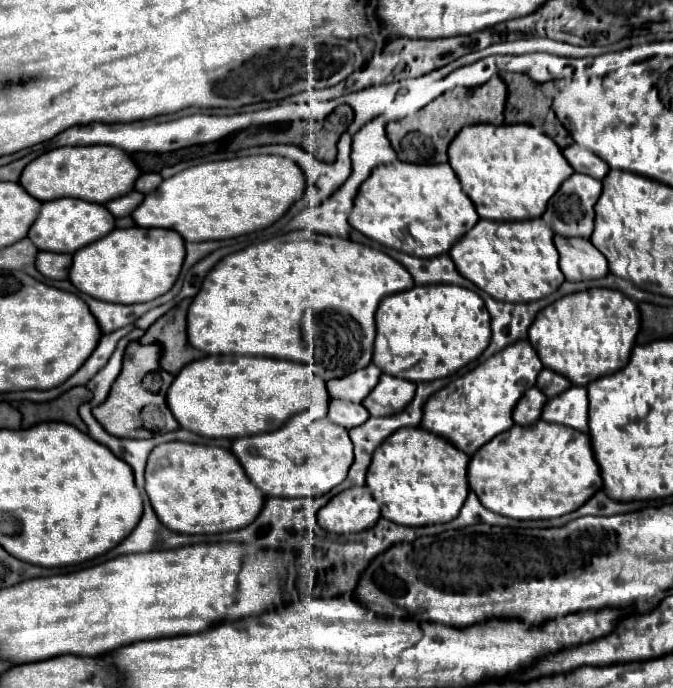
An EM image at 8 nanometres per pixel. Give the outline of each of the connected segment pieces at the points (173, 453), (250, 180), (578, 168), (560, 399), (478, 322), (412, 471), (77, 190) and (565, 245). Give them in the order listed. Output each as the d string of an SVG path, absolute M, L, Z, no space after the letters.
M170 441L158 445L146 465L146 493L160 521L186 535L212 535L236 531L250 525L262 505L264 495L248 481L242 465L228 449Z
M250 155L202 163L164 179L132 213L138 227L178 231L184 241L212 241L248 235L276 223L306 191L306 177L292 161L278 155Z
M576 143L564 149L564 157L574 167L576 173L584 173L584 175L590 175L594 179L604 179L606 173L610 171L606 161L602 161L598 155L594 155L592 151L588 151Z
M570 387L554 399L546 401L540 419L546 423L558 423L588 433L586 387Z
M424 285L424 287L412 287L408 291L394 293L394 295L388 295L386 299L382 299L382 303L380 303L378 311L376 311L376 343L374 343L372 363L378 365L384 373L394 375L394 377L400 377L400 379L406 379L406 381L414 381L414 383L434 381L434 379L442 379L446 375L452 375L460 367L464 367L464 365L472 363L474 359L478 359L484 353L484 349L488 347L488 341L490 341L490 315L484 309L484 301L474 291L464 289L464 287L458 287L458 285Z
M404 427L392 433L372 455L366 487L374 501L380 503L380 515L392 523L408 527L448 523L458 517L468 495L468 461L470 457L456 451L446 439L420 427Z
M88 145L88 147L58 147L52 149L22 171L20 185L38 201L52 201L60 197L76 197L92 203L106 203L122 197L134 189L140 169L130 155L112 145Z
M556 235L554 245L560 253L560 269L568 281L600 279L608 275L604 255L588 239Z

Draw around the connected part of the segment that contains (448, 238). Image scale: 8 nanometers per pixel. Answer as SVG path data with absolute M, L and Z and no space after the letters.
M394 161L378 165L360 185L348 221L356 231L384 247L414 257L438 257L448 253L480 217L448 163L416 165Z

